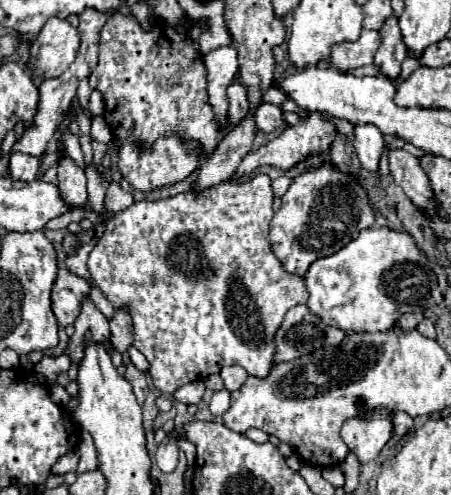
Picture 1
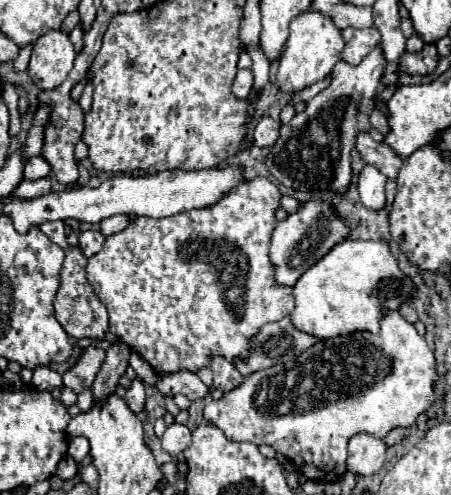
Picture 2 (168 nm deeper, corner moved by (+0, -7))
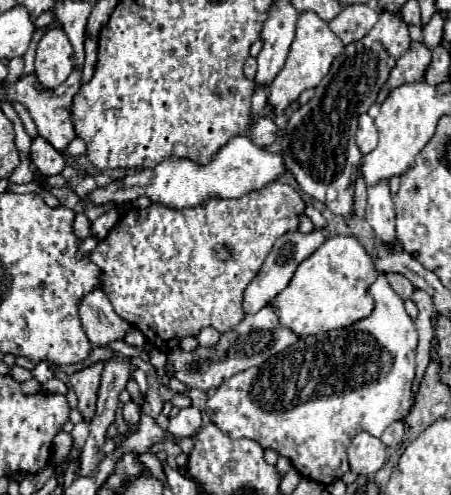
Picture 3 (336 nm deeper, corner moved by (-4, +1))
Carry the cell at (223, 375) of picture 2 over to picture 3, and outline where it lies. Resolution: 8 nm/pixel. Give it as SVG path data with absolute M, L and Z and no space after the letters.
M204 328L200 334L198 334L198 344L200 346L206 346L206 348L214 348L220 340L220 334L214 330L214 328Z

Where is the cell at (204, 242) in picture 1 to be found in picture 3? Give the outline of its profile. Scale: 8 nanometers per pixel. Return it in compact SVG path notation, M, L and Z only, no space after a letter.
M272 182L272 184L266 184L262 190L254 190L254 192L248 192L246 196L242 198L234 198L234 200L210 200L208 204L200 206L200 208L184 208L184 210L172 210L172 208L164 208L164 206L158 206L158 204L150 204L148 208L144 210L138 210L138 208L132 208L130 212L126 212L118 224L110 230L110 234L90 252L90 260L100 268L100 280L102 280L102 290L108 294L116 314L122 318L122 320L128 320L130 326L138 328L144 336L146 336L146 342L168 354L172 350L176 350L180 346L180 340L186 338L186 336L198 336L202 328L216 328L220 334L224 332L230 332L232 328L236 328L236 324L240 324L240 320L246 316L244 314L244 288L252 282L252 278L256 276L256 272L260 272L268 252L272 250L272 244L278 236L282 236L284 232L288 230L296 230L298 228L298 214L304 212L304 200L300 198L300 194L288 186L288 184L282 184L282 182Z

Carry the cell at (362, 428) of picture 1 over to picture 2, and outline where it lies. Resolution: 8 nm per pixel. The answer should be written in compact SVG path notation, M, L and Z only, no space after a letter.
M356 434L348 444L348 470L352 474L376 474L386 462L386 444L368 434Z

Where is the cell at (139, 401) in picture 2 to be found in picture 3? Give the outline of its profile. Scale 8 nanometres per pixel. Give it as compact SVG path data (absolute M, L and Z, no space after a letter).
M130 400L126 406L124 406L124 418L128 424L136 424L140 420L140 404Z

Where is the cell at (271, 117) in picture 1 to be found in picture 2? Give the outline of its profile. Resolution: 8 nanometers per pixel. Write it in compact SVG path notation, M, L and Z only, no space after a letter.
M268 116L260 118L260 122L254 128L254 146L258 146L258 148L272 146L278 140L278 130L280 130L278 122L274 122Z

